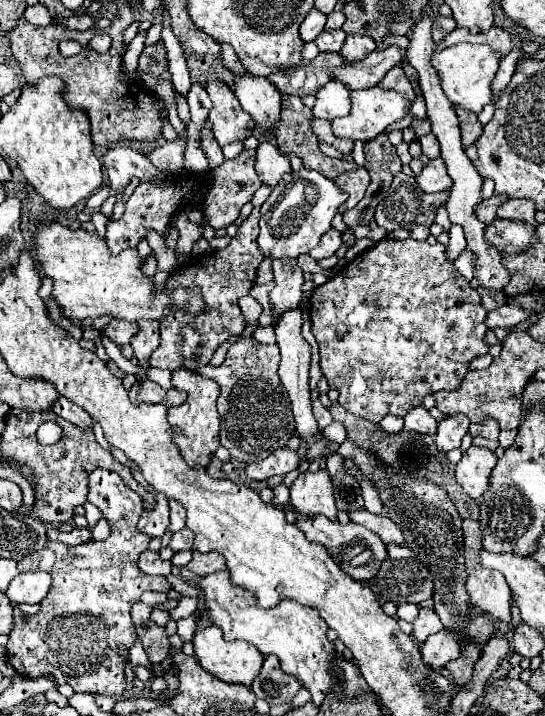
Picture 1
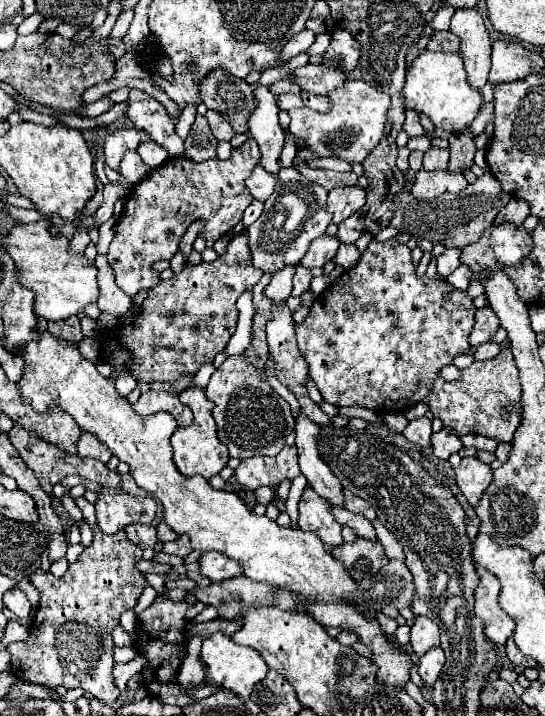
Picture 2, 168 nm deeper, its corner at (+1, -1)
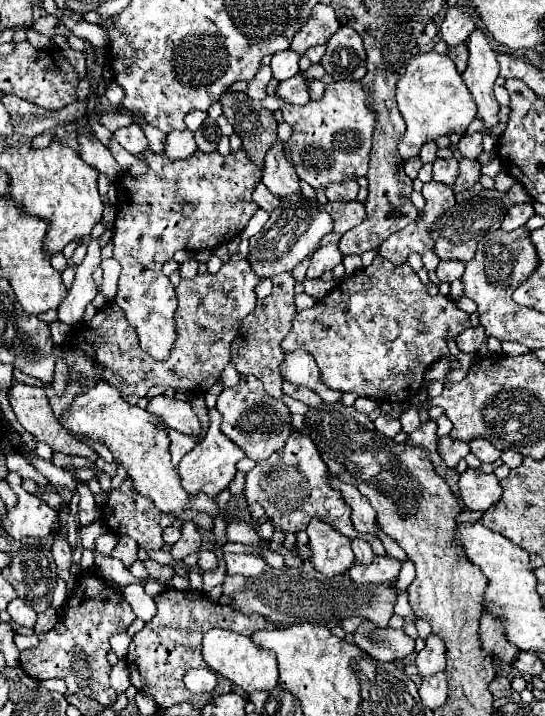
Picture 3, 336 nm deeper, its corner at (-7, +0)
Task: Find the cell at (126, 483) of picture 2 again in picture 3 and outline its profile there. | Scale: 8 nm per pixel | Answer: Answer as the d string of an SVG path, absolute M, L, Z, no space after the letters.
M127 478L119 488L111 490L111 496L107 500L107 504L103 506L103 516L105 516L105 524L115 532L115 534L125 534L125 536L131 536L139 548L145 548L145 550L159 550L163 548L163 538L161 538L161 532L163 528L171 526L175 516L173 514L163 514L155 508L155 504L151 504L151 500L139 496L135 492L135 486L133 486L133 480Z

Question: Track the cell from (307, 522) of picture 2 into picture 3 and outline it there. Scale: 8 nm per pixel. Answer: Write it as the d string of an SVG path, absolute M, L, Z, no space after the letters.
M315 518L307 524L307 534L313 552L311 562L317 572L325 576L337 576L355 564L351 540L341 532L335 532L331 524Z

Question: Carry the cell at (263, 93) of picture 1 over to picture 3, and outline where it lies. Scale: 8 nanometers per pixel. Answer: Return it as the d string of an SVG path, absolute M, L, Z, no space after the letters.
M277 140L271 146L271 152L267 152L265 156L263 184L279 198L299 192L299 178L295 176L295 168L291 168L291 162L287 162L283 140Z

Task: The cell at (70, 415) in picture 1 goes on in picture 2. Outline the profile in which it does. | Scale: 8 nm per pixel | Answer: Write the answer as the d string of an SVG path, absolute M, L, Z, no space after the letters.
M87 433L81 435L77 447L79 447L79 455L81 455L81 457L99 459L99 461L103 461L105 465L107 465L109 459L111 459L111 453L107 453L107 449L103 449L103 445L99 445L99 441L95 441L95 437L87 437Z

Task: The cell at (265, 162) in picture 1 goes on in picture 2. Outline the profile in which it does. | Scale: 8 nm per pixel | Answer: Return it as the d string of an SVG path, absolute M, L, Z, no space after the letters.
M257 165L253 169L253 173L251 173L251 177L245 181L245 185L247 185L247 189L249 189L253 199L265 201L273 193L273 189L277 185L277 177L267 173L267 171L263 171L261 165Z

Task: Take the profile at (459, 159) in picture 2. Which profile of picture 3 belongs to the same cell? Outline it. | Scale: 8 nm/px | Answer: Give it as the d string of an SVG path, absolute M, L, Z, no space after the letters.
M463 158L459 162L459 176L457 176L455 184L453 184L453 190L461 192L461 190L473 188L473 184L479 180L479 176L481 176L481 164L477 160Z

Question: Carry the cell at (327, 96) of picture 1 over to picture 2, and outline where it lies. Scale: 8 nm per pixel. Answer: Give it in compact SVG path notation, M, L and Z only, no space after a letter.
M303 93L301 95L303 103L315 111L327 111L327 97L325 95L311 95L311 93Z

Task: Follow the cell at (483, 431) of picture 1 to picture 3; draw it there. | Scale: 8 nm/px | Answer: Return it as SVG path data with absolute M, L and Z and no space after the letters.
M471 440L469 442L469 446L471 446L471 452L481 460L481 462L495 462L495 460L499 460L501 458L501 450L497 450L491 442L487 442L487 440Z

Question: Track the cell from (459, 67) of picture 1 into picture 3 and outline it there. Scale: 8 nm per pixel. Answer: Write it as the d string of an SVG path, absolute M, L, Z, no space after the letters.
M435 50L419 54L407 62L405 74L397 82L397 106L407 122L403 140L399 142L399 154L407 160L419 154L425 140L437 140L441 134L465 134L467 126L477 116L475 100L467 86L463 84L461 74L457 72L453 60Z

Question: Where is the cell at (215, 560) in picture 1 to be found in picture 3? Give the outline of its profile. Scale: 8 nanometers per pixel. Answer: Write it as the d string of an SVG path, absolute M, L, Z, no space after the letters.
M223 554L223 560L227 564L227 574L241 574L247 578L255 578L269 570L269 564L259 556L249 554Z

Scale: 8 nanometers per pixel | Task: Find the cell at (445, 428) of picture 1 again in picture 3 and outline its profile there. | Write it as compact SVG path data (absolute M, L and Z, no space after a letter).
M441 436L439 438L439 454L443 458L443 462L449 466L449 468L455 468L457 462L461 458L465 458L469 454L469 444L467 442L459 442L459 440L453 440L451 436Z

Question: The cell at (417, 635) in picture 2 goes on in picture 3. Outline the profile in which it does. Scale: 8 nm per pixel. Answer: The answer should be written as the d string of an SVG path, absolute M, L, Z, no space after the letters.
M431 634L425 640L425 648L417 654L417 668L421 676L431 676L439 670L445 670L445 644L437 640L435 634Z

